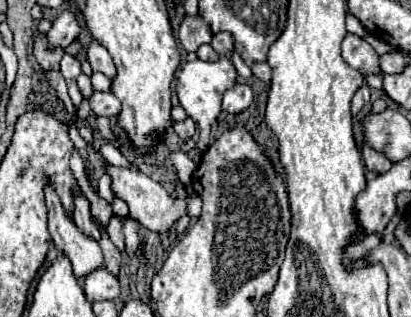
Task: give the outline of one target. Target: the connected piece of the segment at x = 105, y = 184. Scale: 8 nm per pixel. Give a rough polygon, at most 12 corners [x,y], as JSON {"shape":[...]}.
{"shape":[[111,175],[99,179],[97,191],[109,203],[113,201],[111,193]]}

